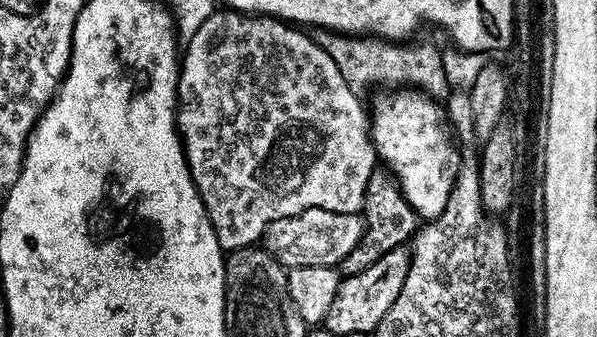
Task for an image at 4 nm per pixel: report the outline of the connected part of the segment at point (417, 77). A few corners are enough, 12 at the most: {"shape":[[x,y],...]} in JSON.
{"shape":[[320,29],[316,44],[346,85],[389,88],[439,96],[441,45],[413,47]]}

